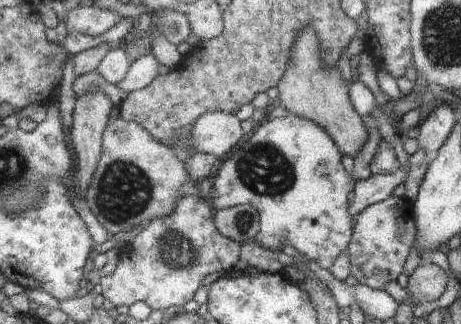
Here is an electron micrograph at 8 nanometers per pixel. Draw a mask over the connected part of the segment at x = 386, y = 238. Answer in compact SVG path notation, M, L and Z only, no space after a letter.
M393 195L364 208L355 217L355 226L348 246L348 259L351 274L357 283L382 290L383 285L389 280L397 281L418 234L412 208L411 200Z

